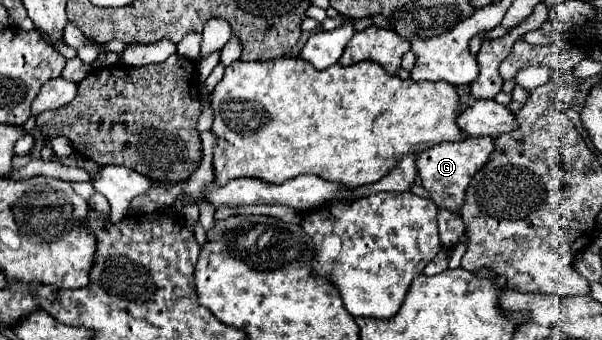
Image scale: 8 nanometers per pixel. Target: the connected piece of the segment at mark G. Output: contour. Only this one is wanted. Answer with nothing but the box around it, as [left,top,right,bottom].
[415,136,493,214]

